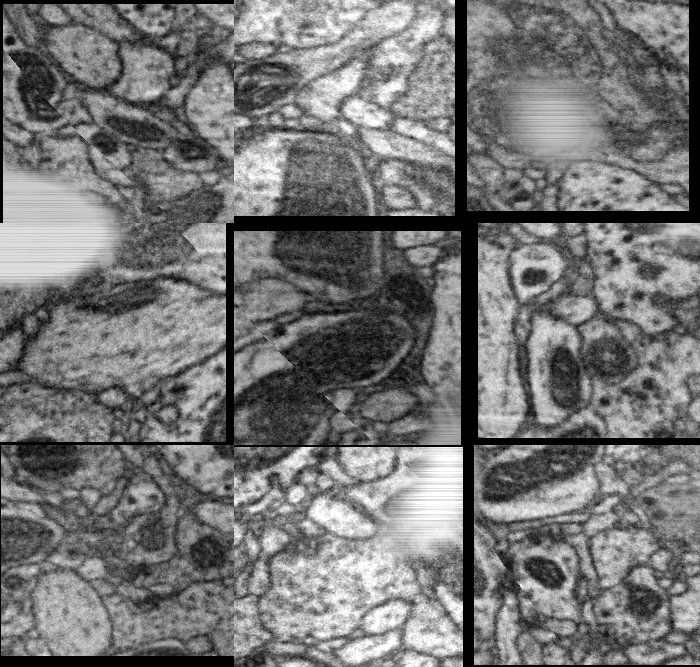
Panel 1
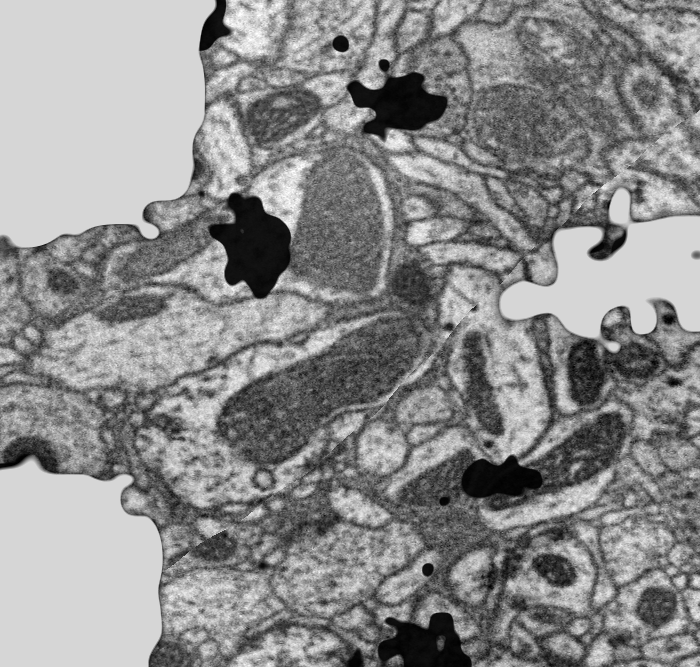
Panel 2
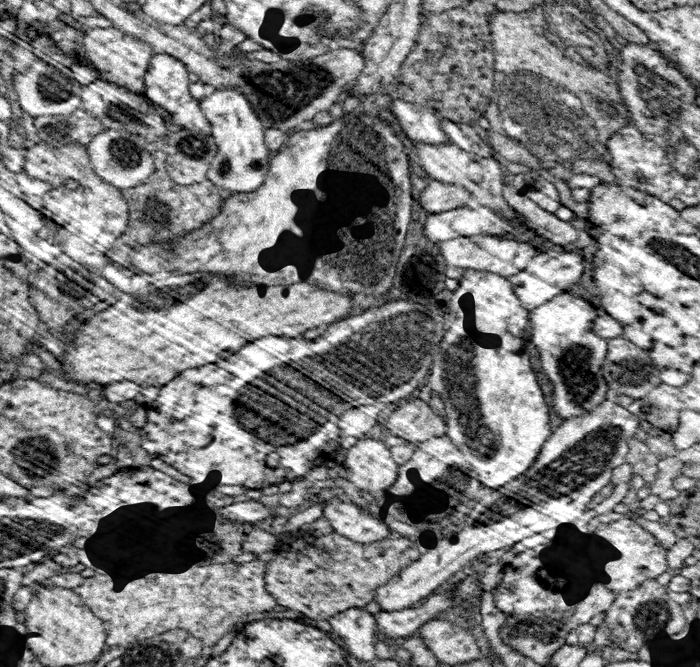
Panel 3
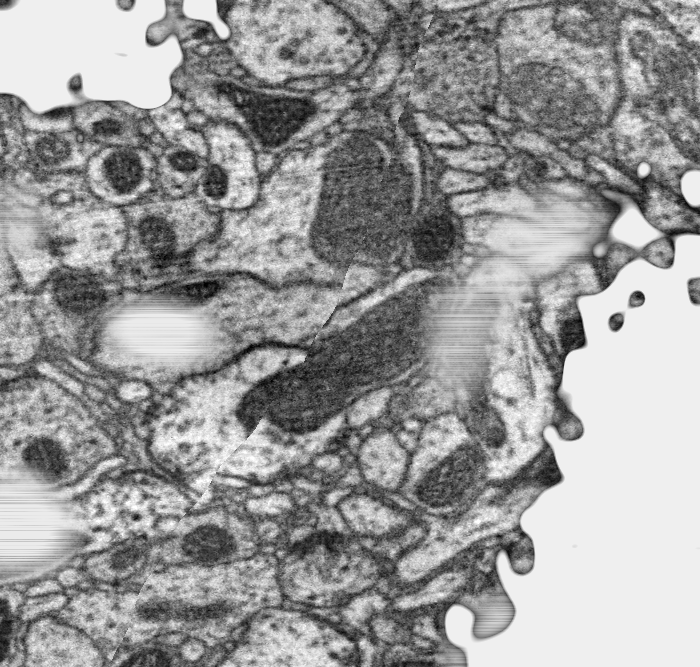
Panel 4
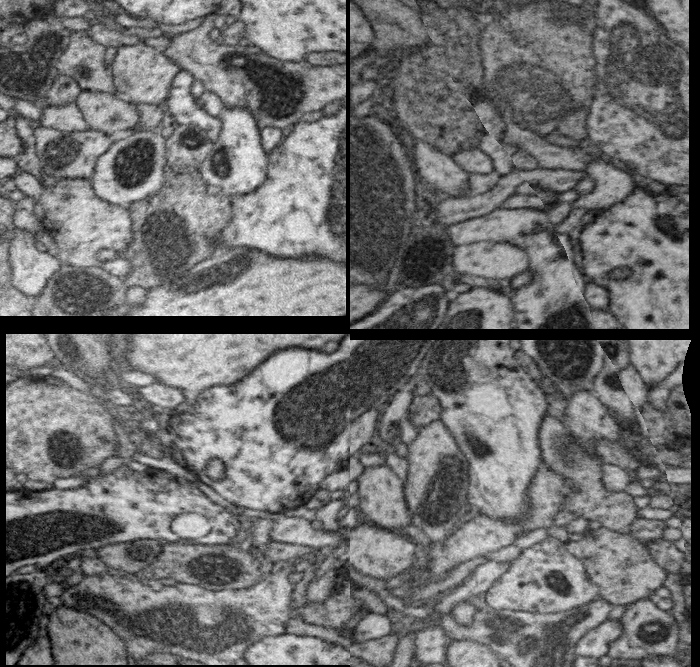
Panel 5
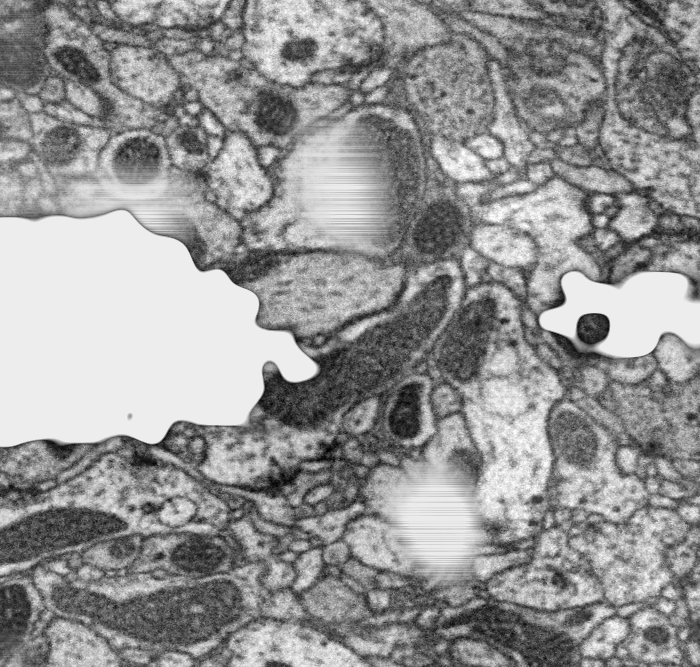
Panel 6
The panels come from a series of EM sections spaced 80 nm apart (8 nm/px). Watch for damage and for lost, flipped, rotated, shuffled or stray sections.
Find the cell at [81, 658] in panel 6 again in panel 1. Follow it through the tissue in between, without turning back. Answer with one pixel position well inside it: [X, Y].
[71, 616]

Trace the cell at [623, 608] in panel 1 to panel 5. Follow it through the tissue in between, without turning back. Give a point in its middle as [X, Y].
[646, 631]

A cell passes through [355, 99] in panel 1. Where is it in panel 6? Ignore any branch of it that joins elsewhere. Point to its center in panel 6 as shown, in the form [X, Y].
[459, 162]

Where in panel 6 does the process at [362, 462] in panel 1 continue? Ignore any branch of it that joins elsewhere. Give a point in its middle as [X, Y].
[389, 492]

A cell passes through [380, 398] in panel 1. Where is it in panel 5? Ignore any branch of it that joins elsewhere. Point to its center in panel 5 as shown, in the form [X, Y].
[423, 411]

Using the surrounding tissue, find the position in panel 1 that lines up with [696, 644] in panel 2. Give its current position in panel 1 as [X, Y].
[687, 648]

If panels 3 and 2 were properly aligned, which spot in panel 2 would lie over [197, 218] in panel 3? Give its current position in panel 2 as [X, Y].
[182, 228]

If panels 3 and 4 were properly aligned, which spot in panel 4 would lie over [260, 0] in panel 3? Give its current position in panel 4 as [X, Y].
[255, 27]

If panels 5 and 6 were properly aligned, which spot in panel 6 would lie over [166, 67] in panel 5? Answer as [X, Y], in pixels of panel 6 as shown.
[159, 71]

